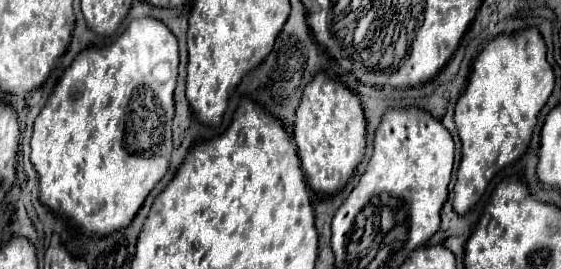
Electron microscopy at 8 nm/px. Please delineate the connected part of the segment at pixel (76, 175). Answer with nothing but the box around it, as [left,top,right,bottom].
[31,18,179,236]

